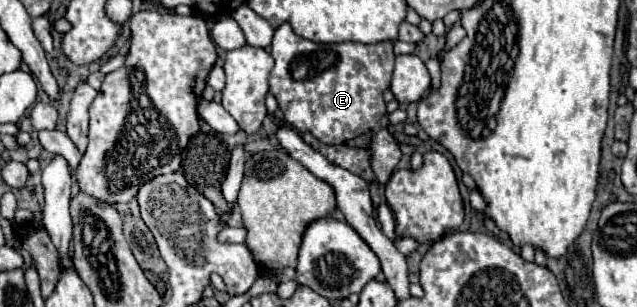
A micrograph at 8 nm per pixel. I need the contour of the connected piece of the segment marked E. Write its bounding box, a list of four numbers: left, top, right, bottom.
[269,23,395,145]

